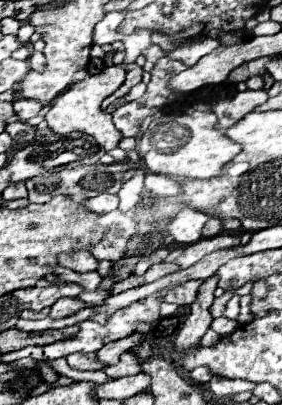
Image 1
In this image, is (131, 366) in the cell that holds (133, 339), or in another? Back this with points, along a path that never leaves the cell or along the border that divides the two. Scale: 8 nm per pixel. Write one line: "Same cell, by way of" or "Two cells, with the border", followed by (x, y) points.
Two cells, with the border (103, 368), (115, 366), (116, 364), (118, 364), (119, 359), (121, 359), (121, 355), (131, 351)

